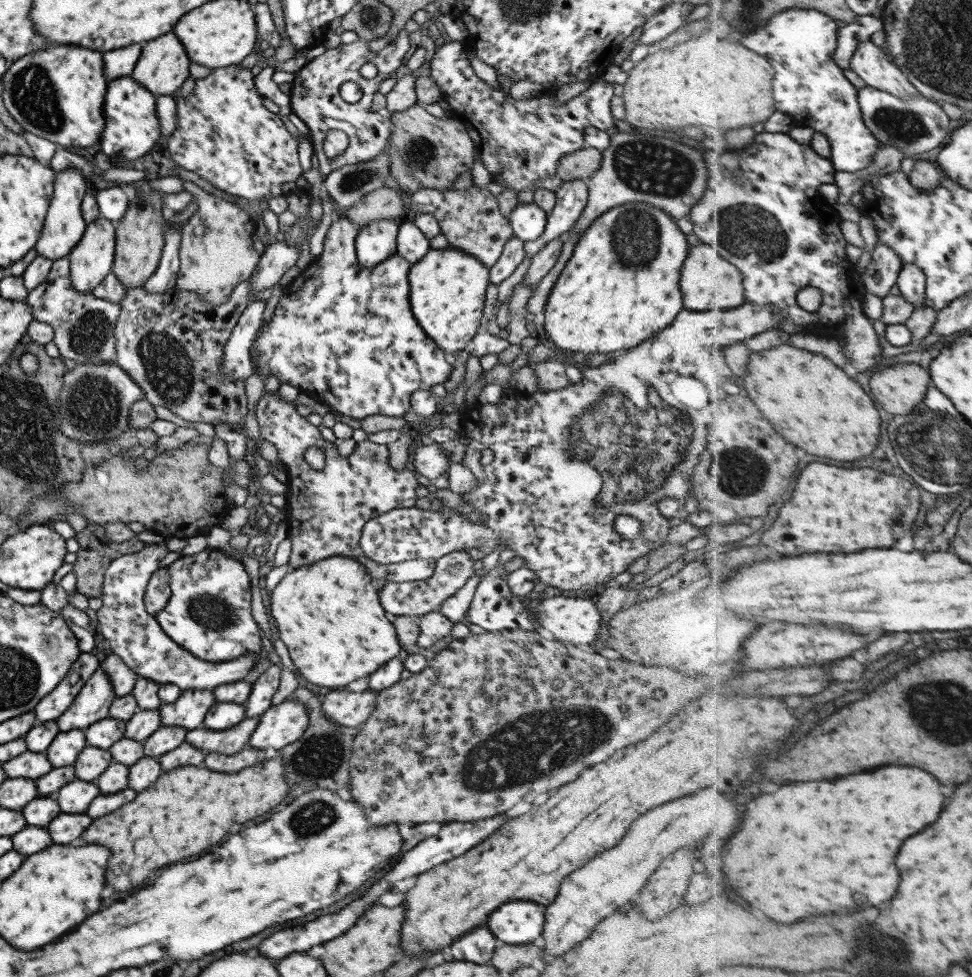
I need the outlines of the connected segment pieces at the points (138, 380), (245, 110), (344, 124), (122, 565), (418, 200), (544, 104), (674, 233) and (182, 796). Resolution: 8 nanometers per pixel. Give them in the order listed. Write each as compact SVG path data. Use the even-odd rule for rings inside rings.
M250 280L237 283L227 301L220 305L209 305L197 293L189 290L167 289L163 293L147 293L142 287L126 288L119 303L119 316L113 328L115 335L115 364L123 370L143 392L143 399L166 408L170 413L187 422L214 421L241 426L247 413L245 379L221 379L219 366L223 346L231 336L231 330L243 309L254 300Z
M239 64L210 69L204 78L185 78L171 99L175 101L175 129L168 136L167 149L175 165L195 173L215 188L246 200L268 201L282 195L281 185L295 181L302 170L298 162L296 141L276 114L261 104L253 74Z
M405 29L399 30L393 42L383 51L372 52L367 49L367 41L358 38L349 44L340 43L337 47L325 49L324 52L306 61L306 63L294 73L291 80L291 88L288 92L290 109L292 113L307 126L308 138L312 147L312 154L317 157L319 173L329 175L341 166L353 165L357 162L366 162L376 158L387 146L391 136L391 122L377 112L371 111L369 105L378 84L385 78L390 78L398 73L397 68L403 68L403 56L408 57L415 48L409 42L409 33ZM371 62L376 67L376 75L365 79L360 75L359 68L362 64ZM351 80L359 86L361 97L355 103L347 103L341 99L338 93L342 82ZM329 130L341 130L348 139L346 150L336 158L326 158L322 152L322 143Z
M164 542L151 543L145 544L139 552L116 558L103 576L99 596L102 604L95 611L97 632L109 643L112 654L121 659L137 678L155 682L157 685L175 684L180 690L212 690L225 683L243 681L249 670L260 662L261 656L245 654L227 662L205 662L172 642L158 626L156 619L146 614L142 601L144 590L166 552Z
M475 184L464 190L419 189L406 195L406 218L431 214L437 219L439 233L445 236L448 246L469 253L489 268L499 258L503 244L512 236L509 221L500 214L494 197L487 188L479 188Z
M462 41L443 42L435 45L429 62L429 70L434 83L447 102L447 116L463 125L471 140L474 160L480 160L483 168L489 173L490 181L495 182L505 190L519 193L521 190L535 190L541 181L552 178L556 174L558 161L571 152L587 147L584 140L585 128L596 128L598 131L607 131L612 126L611 96L613 87L605 80L591 82L589 87L569 98L564 104L557 104L553 95L530 95L528 97L511 97L501 89L493 88L479 79L469 65L466 56L466 43Z
M629 202L620 206L615 206L612 210L607 210L607 213L601 214L595 218L585 230L579 235L577 242L575 243L571 256L567 260L563 270L559 274L556 282L550 289L547 301L544 304L543 310L543 330L545 336L549 342L555 344L555 346L562 352L584 352L591 353L596 357L603 357L605 355L614 355L617 352L623 352L633 348L633 346L639 346L643 340L651 338L655 333L663 330L666 326L669 326L673 322L675 315L683 309L681 302L681 292L679 292L679 268L687 256L687 244L685 236L681 234L680 230L677 230L675 222L659 208L655 208L653 205L647 205L639 202Z
M277 755L233 773L199 766L163 771L153 784L136 793L131 802L92 819L77 843L105 846L111 852L105 884L111 886L113 892L141 888L153 870L199 854L207 846L217 844L231 824L253 820L283 801L290 789L281 774L279 758Z

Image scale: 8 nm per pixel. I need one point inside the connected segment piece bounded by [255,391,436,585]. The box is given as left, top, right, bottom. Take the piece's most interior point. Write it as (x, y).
(326, 509)

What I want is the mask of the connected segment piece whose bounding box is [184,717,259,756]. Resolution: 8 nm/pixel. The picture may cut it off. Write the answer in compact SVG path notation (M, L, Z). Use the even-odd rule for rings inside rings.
M243 718L239 724L227 730L207 730L199 727L185 733L184 742L201 750L203 754L219 752L219 754L235 754L246 748L253 729L257 726L258 718Z

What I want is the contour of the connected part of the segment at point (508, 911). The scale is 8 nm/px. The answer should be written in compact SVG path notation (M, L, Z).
M515 900L498 906L489 918L487 928L497 940L507 945L526 945L539 941L543 930L545 906L527 900Z

